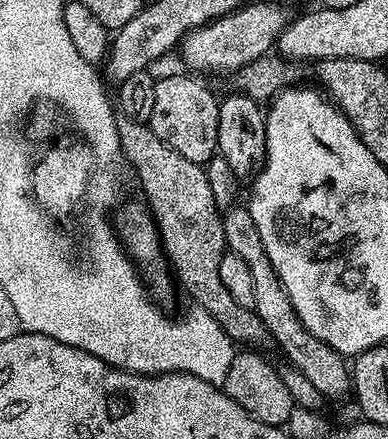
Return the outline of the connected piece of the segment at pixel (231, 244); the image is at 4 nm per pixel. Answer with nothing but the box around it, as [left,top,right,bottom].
[222,205,352,401]

